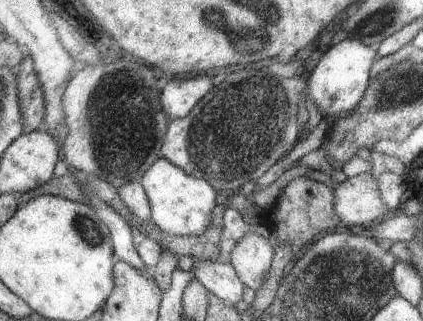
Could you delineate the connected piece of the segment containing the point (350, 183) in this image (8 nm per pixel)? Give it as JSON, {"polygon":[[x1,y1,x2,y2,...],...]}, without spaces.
{"polygon":[[370,173,344,179,332,189,332,193,334,213,346,227,364,227,364,223,376,223,376,219,386,211,384,201,380,197,378,181,374,181]]}

